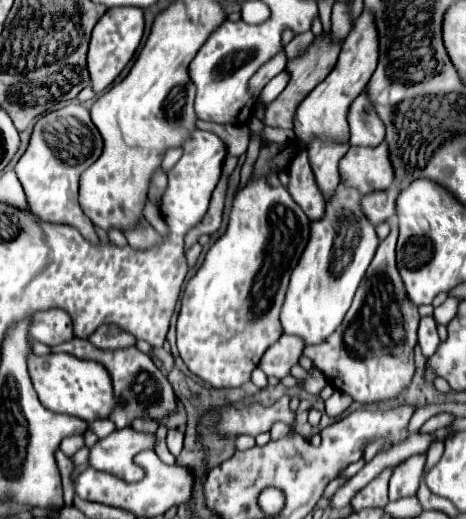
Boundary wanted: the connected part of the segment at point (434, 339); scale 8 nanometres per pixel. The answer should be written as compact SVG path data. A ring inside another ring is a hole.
M432 315L420 319L418 327L418 345L426 357L432 357L434 351L438 349L438 333L436 333L436 321Z

